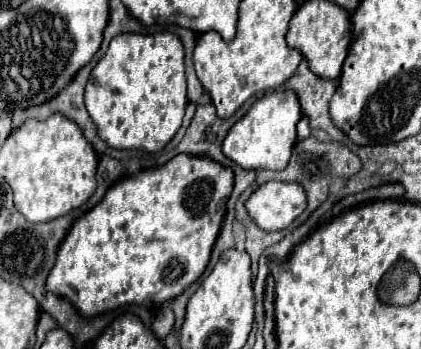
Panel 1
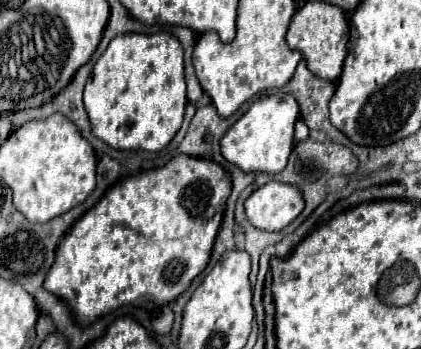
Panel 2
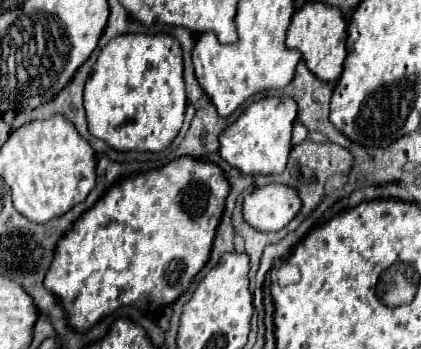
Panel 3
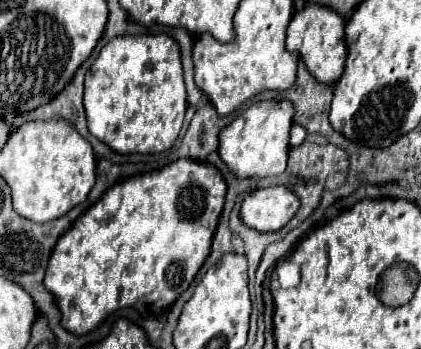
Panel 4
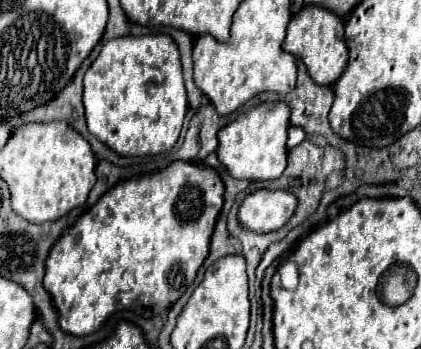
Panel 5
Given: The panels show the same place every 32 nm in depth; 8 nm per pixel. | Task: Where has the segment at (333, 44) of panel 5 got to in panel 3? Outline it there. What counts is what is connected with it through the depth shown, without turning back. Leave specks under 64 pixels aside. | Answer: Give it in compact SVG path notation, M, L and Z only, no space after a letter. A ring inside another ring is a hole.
M306 2L304 8L292 16L286 34L286 46L302 52L308 70L316 74L316 78L326 82L336 82L342 74L342 64L346 58L346 38L348 38L346 28L348 24L342 12L336 12L336 8L328 8L328 4L320 2Z

